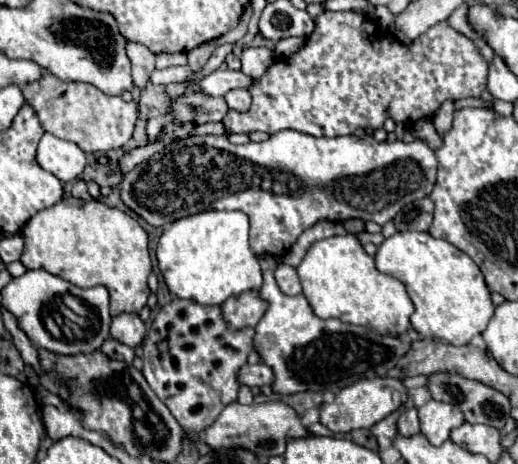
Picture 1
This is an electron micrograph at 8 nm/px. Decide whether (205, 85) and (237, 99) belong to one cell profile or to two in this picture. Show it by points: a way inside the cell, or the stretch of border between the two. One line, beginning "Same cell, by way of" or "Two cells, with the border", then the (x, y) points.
Two cells, with the border (224, 97), (230, 90), (235, 90), (238, 88), (243, 88), (244, 90), (248, 89), (249, 91)

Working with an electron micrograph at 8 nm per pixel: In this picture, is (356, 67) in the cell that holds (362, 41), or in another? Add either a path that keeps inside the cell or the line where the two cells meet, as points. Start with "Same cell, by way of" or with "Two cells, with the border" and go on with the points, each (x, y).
Same cell, by way of (365, 56)

